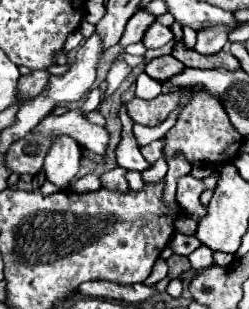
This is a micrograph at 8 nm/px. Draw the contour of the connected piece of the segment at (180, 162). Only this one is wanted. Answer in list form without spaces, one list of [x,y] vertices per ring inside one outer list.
[[[174,154],[174,158],[168,160],[168,174],[166,174],[166,198],[172,202],[176,198],[176,180],[178,176],[184,176],[190,172],[190,164],[182,154]]]

